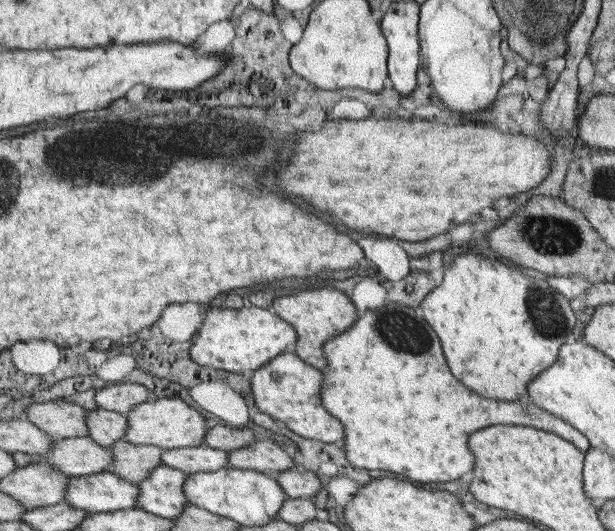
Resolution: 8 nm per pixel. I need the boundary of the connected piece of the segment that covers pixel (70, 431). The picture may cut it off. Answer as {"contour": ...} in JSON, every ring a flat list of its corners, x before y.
{"contour":[[40,399,28,406,24,412,24,419,43,429,52,439,88,436,91,431,87,425,86,408,72,402,50,400,43,402]]}

